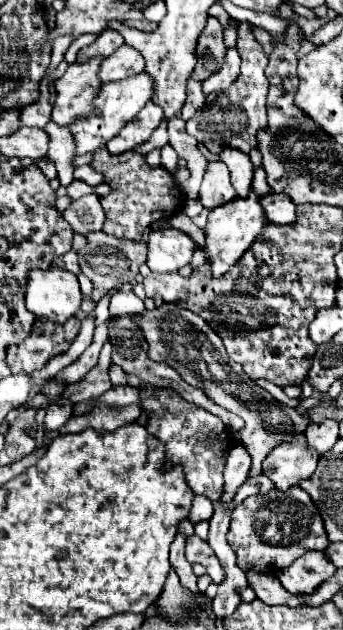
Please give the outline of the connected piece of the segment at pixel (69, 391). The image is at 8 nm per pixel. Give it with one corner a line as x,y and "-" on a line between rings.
103,345
98,364
85,376
84,380
71,384
63,391
60,398
69,399
74,405
85,402
90,398
99,397
112,388
109,378
112,345

